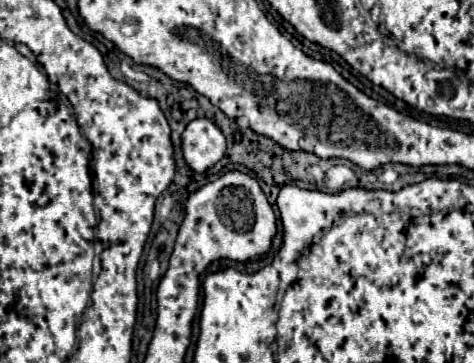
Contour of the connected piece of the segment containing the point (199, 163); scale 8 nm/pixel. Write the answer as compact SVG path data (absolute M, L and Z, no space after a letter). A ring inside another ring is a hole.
M206 118L192 120L182 132L182 156L186 164L198 174L212 168L224 156L224 150L224 134L214 122Z

